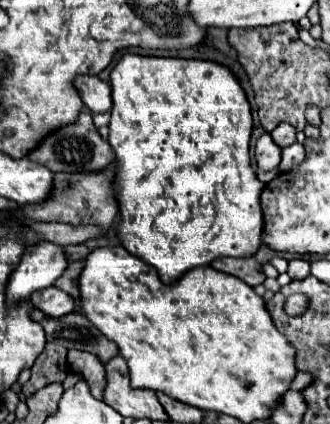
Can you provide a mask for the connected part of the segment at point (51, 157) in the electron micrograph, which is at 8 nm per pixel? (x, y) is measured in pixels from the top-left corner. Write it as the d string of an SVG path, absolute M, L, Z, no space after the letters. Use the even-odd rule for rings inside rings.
M81 112L75 124L49 134L39 144L39 148L35 148L29 154L29 158L47 166L51 172L101 172L111 166L113 152L111 146L105 140L101 140L97 128L93 126L93 116L89 112Z

